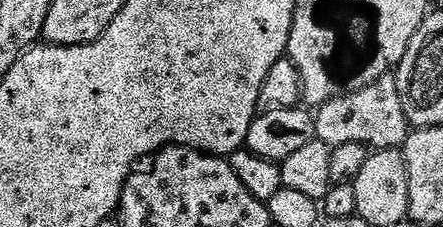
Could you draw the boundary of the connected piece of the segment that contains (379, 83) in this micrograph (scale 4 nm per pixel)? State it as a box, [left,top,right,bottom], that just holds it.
[314,74,408,150]

